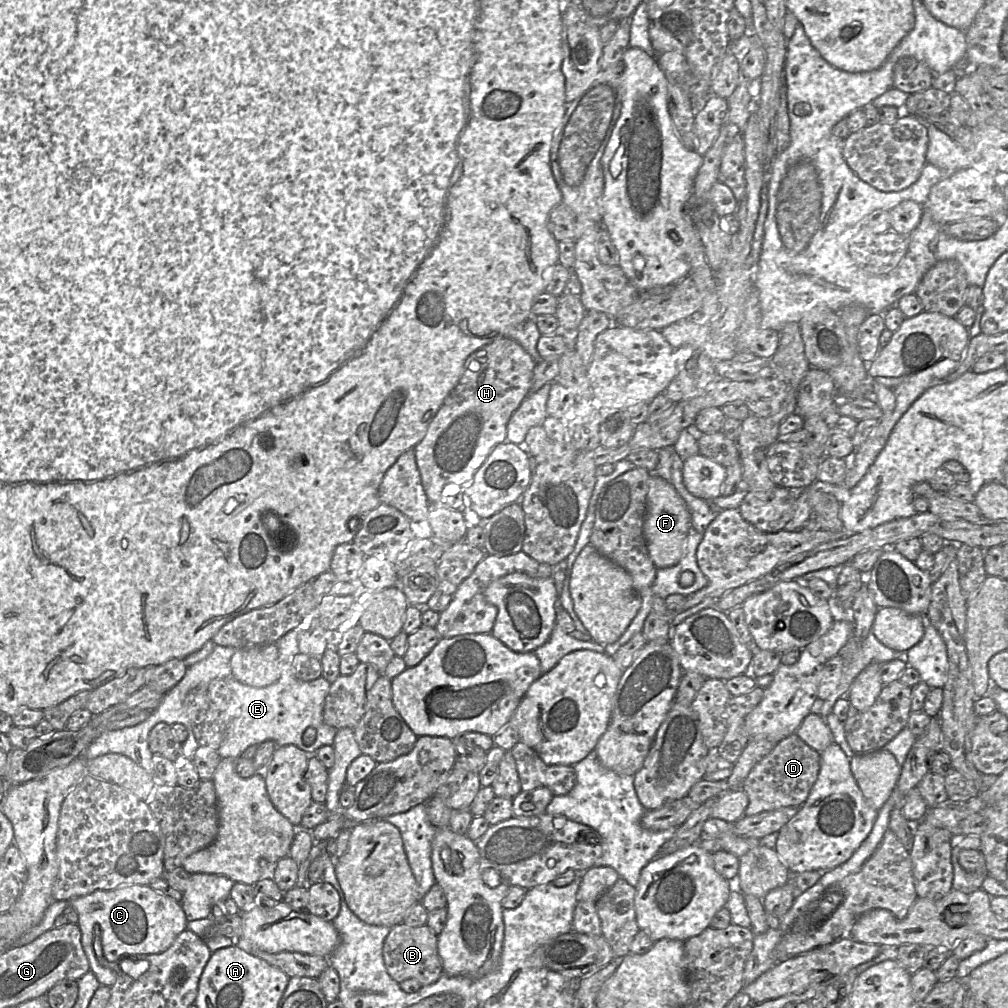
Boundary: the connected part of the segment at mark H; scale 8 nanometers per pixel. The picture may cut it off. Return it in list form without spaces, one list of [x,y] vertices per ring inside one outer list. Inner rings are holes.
[[[500,339],[477,351],[467,363],[456,388],[441,406],[428,431],[415,449],[417,467],[431,507],[441,505],[445,489],[461,489],[486,461],[491,452],[506,441],[507,427],[526,397],[535,396],[534,384],[540,365],[511,339]]]

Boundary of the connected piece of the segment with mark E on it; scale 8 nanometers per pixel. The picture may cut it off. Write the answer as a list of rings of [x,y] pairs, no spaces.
[[[281,662],[279,678],[272,684],[253,687],[243,684],[233,677],[225,678],[231,690],[231,701],[224,711],[226,732],[217,749],[222,758],[236,759],[251,745],[265,740],[275,743],[292,743],[307,754],[315,753],[321,745],[332,745],[335,735],[333,726],[324,723],[322,710],[324,698],[329,690],[329,681],[323,676],[310,681],[299,680],[295,676],[292,663]]]

